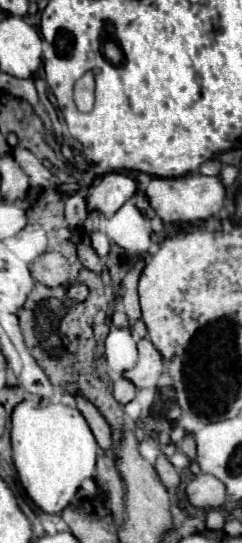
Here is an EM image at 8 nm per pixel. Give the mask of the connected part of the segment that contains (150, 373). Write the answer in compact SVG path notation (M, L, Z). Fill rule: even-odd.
M148 339L138 341L138 363L124 371L122 377L132 381L138 389L144 387L156 387L160 375L164 373L164 361L160 361L160 353L156 353L156 347Z

